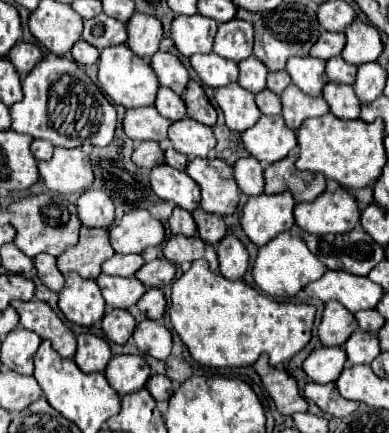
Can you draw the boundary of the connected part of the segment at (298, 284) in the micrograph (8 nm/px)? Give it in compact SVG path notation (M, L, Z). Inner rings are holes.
M287 230L273 238L269 244L261 246L253 266L253 278L257 286L273 298L291 298L301 292L307 284L319 280L325 272L327 268L307 250L303 238L299 236L299 230Z

